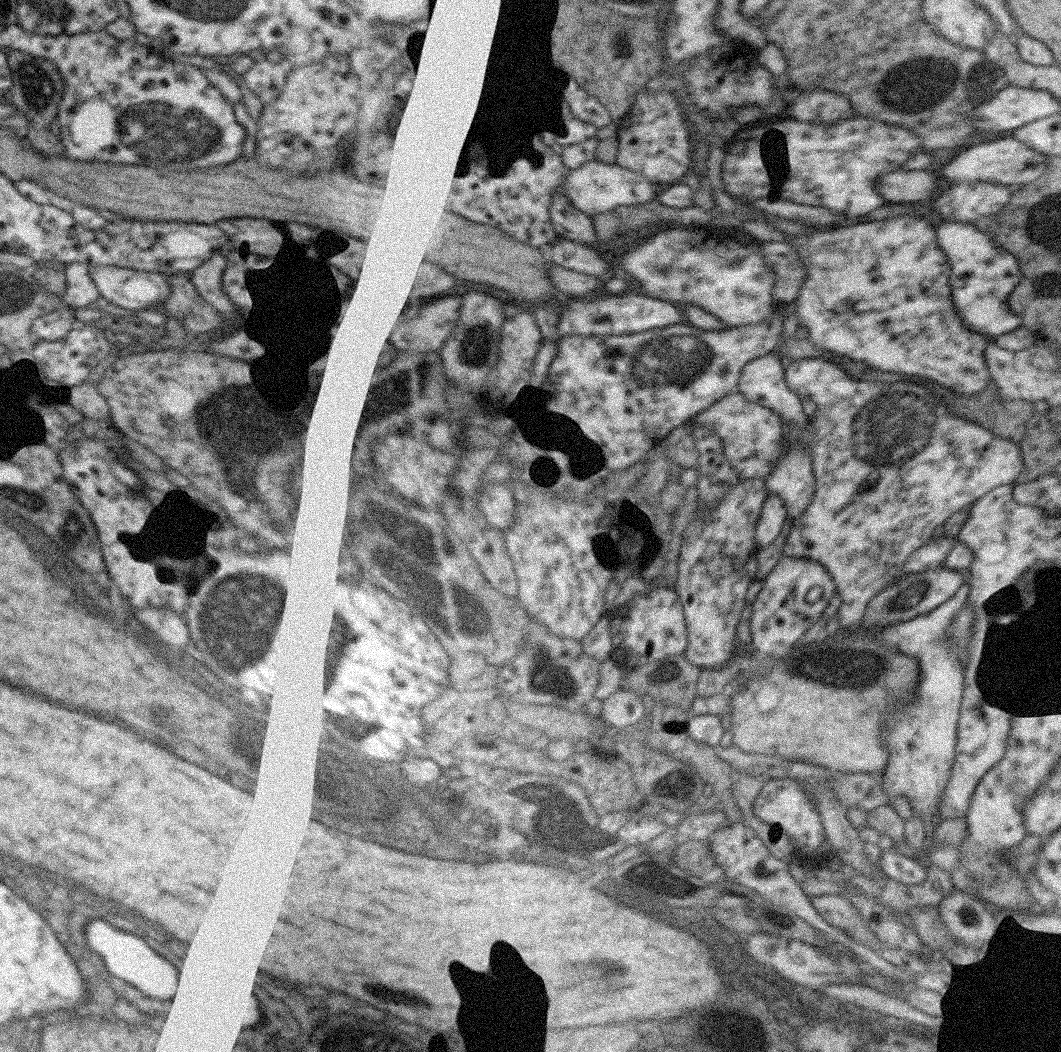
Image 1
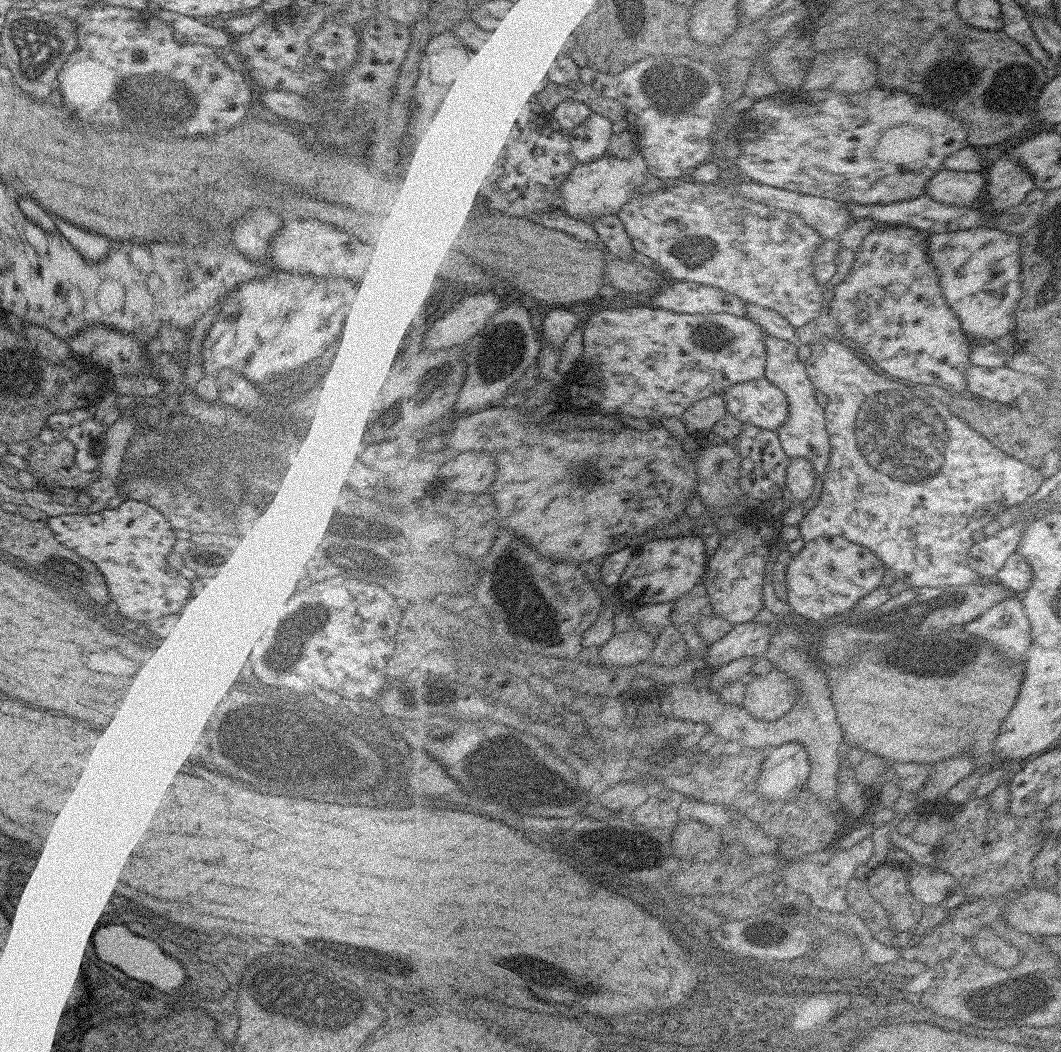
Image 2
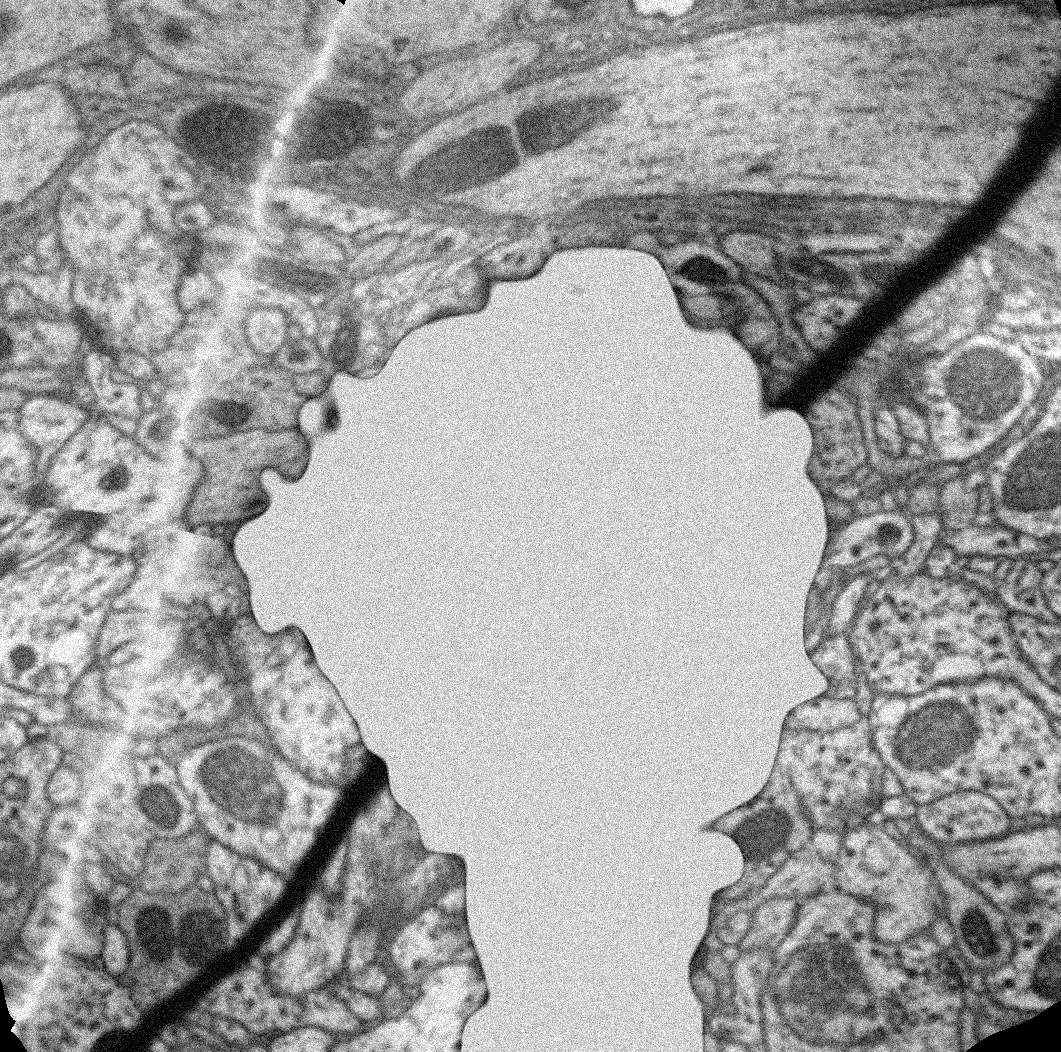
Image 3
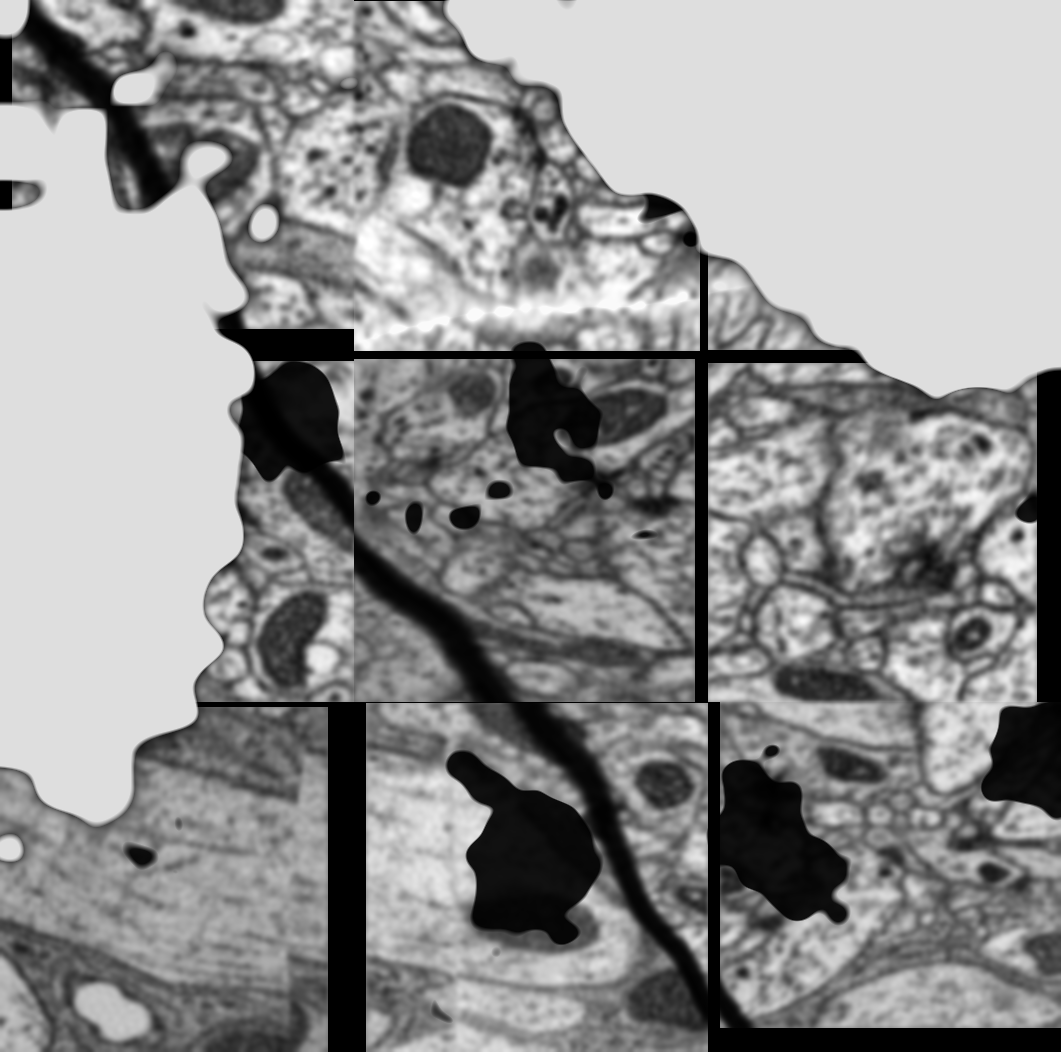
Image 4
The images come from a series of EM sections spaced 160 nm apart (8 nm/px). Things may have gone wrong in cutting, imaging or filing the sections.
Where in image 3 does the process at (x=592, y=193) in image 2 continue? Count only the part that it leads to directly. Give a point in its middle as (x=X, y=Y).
(x=431, y=938)

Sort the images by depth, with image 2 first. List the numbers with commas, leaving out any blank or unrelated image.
2, 1, 4, 3

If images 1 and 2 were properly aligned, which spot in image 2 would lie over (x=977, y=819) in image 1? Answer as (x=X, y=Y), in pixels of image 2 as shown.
(x=979, y=802)

